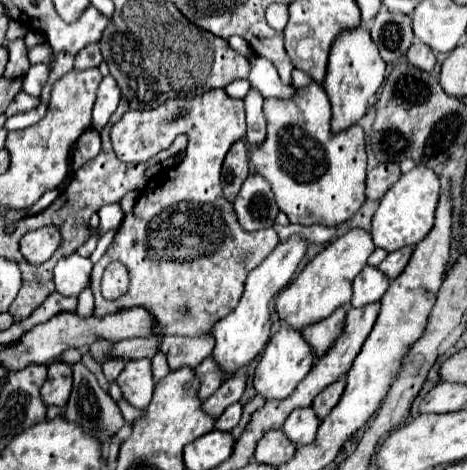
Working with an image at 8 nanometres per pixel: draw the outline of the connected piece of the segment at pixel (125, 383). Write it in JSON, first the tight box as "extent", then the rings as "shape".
{"extent":[116,358,154,410],"shape":[[[148,358],[128,360],[126,368],[122,370],[122,374],[118,376],[116,382],[122,390],[124,400],[128,404],[132,404],[134,408],[144,410],[150,404],[152,392],[154,392],[154,380],[152,380],[152,370],[150,370]]]}

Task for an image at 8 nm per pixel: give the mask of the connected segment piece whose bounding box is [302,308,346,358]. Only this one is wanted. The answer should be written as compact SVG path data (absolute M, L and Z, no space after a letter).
M338 308L326 320L302 330L304 340L312 346L312 352L316 358L322 358L332 348L334 340L338 340L340 332L344 332L344 318L346 318L346 310Z

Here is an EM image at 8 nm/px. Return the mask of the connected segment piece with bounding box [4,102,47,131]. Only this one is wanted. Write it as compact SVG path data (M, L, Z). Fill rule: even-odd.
M40 103L36 108L7 119L4 127L8 131L24 129L39 122L46 114L47 105Z

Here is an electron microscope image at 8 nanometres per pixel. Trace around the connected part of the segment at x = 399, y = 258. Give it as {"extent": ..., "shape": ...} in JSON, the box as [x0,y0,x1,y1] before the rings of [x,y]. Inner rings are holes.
{"extent":[378,248,414,280],"shape":[[[400,248],[400,250],[396,250],[396,252],[390,252],[390,254],[386,256],[386,260],[384,260],[378,268],[380,268],[390,280],[394,280],[394,278],[398,278],[398,276],[402,274],[402,270],[406,268],[412,252],[414,252],[414,248]]]}

